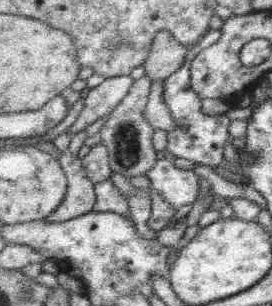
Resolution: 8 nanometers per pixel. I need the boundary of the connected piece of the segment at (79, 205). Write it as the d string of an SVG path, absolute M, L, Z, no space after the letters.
M69 152L59 160L68 177L68 194L64 197L64 202L48 215L47 221L69 221L93 212L95 207L95 185L83 168L83 160Z

